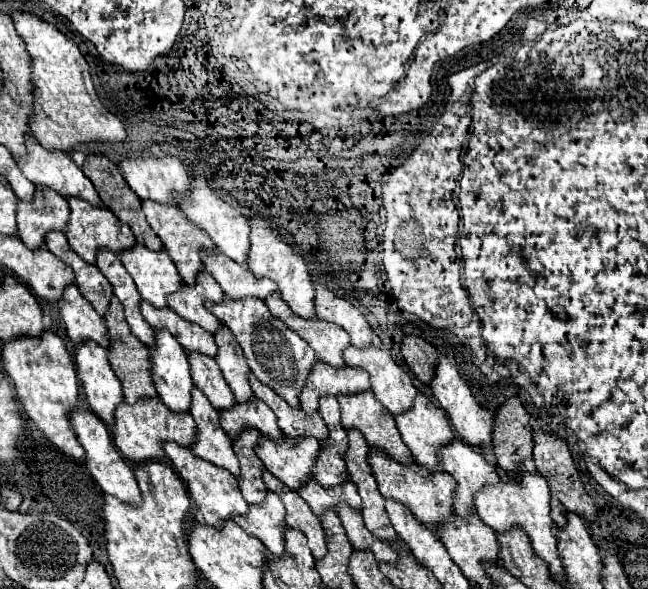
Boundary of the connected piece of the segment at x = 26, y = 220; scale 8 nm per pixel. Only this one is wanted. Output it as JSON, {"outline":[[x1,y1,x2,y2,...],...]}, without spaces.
{"outline":[[35,189,35,197,31,203,19,201,17,209,17,225,21,241,29,247,41,247,45,241,45,233,49,229,65,231,69,219,69,205,63,195,51,189]]}

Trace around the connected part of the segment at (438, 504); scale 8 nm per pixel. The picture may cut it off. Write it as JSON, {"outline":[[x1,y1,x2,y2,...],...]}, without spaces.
{"outline":[[375,447,369,449,367,461,369,461,371,473,379,485,379,493,387,499,395,499,395,501,407,505,413,511,413,515,419,521,423,521,431,531,435,531,435,525,441,519,447,519,453,513,455,481,445,471,433,471,433,469,427,469,425,465,419,465,419,463,411,463,411,465,397,463,387,453,383,453]]}

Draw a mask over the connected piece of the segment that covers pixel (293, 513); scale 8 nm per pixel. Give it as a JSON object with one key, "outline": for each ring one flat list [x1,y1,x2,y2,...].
{"outline":[[263,469,263,481,267,485,269,491,275,491,283,505,285,505,285,523,293,529,299,529,305,533,307,541,309,541,309,549,313,553,315,559,323,559,323,555,327,553,327,543,325,543,325,535,323,535,323,527,319,523,319,517,315,517,315,513,311,513,311,507,291,489,287,489,287,485,283,485,277,477,271,477,271,473,267,473,267,469]]}

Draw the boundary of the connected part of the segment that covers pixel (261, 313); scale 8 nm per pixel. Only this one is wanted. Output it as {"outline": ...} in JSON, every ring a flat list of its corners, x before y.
{"outline":[[225,295,223,301,205,301,205,305,219,321,223,321,231,329,255,377,271,387,277,395,281,395,291,407,299,407,297,395,305,387,305,379,311,371,311,365,315,363,315,351,303,339,299,339,295,331,287,329,283,321,271,317,265,301,261,301,259,297,233,299]]}

